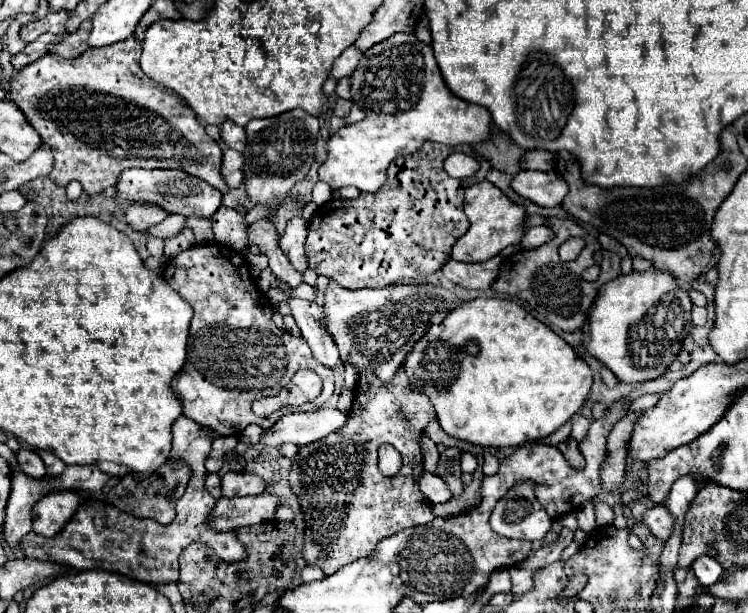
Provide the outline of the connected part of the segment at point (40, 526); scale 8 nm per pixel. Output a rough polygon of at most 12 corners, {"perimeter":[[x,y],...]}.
{"perimeter":[[51,493],[33,507],[33,531],[55,537],[81,503]]}

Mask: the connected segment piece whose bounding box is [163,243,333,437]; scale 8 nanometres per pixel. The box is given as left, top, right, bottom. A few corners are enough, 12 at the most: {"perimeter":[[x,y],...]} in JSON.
{"perimeter":[[211,243],[163,277],[195,309],[173,379],[183,415],[239,437],[299,369],[333,371],[275,327],[247,259]]}

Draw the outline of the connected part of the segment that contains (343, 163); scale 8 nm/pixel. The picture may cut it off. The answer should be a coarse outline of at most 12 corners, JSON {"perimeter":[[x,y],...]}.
{"perimeter":[[397,33],[351,79],[367,117],[319,179],[381,189],[425,141],[491,141],[491,113],[449,91],[433,49]]}

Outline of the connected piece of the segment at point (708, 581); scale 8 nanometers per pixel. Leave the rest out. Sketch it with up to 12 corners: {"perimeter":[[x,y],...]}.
{"perimeter":[[709,555],[695,559],[693,571],[703,587],[717,583],[725,573]]}

